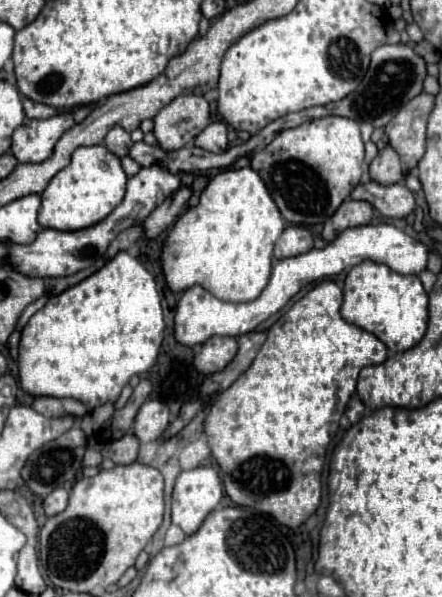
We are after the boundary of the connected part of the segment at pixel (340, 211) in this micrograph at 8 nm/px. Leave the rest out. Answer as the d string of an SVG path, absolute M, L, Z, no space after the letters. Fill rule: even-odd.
M345 200L337 208L337 212L325 222L323 238L333 240L335 232L343 232L345 228L351 228L351 226L363 226L371 220L371 214L373 214L373 206L369 202Z

